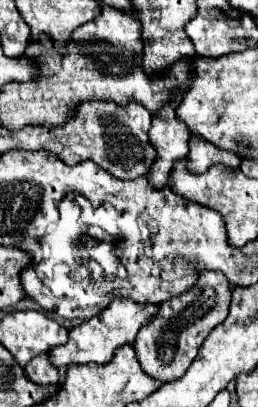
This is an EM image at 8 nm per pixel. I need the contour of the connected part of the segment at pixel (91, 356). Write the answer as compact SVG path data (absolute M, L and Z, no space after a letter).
M114 299L114 303L110 303L100 315L72 327L68 333L68 341L62 347L52 347L48 351L48 359L50 363L54 363L54 367L68 367L70 363L108 363L114 357L116 349L124 343L134 343L140 327L152 321L156 315L156 305L140 305L130 303L130 299Z

